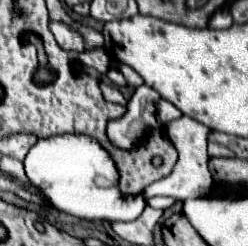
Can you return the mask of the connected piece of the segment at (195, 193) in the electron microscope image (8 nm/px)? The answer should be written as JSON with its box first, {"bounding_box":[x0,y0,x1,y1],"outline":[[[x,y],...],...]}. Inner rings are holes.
{"bounding_box":[144,117,212,199],"outline":[[[180,117],[174,119],[170,123],[164,125],[168,139],[172,141],[172,145],[178,151],[178,163],[174,167],[174,171],[164,177],[158,179],[154,185],[148,185],[144,189],[144,197],[154,197],[154,195],[172,195],[174,199],[190,199],[190,197],[204,197],[208,193],[208,189],[212,187],[212,177],[208,173],[208,153],[206,153],[206,145],[208,145],[208,127],[200,125],[198,121],[192,121],[190,117]]]}

